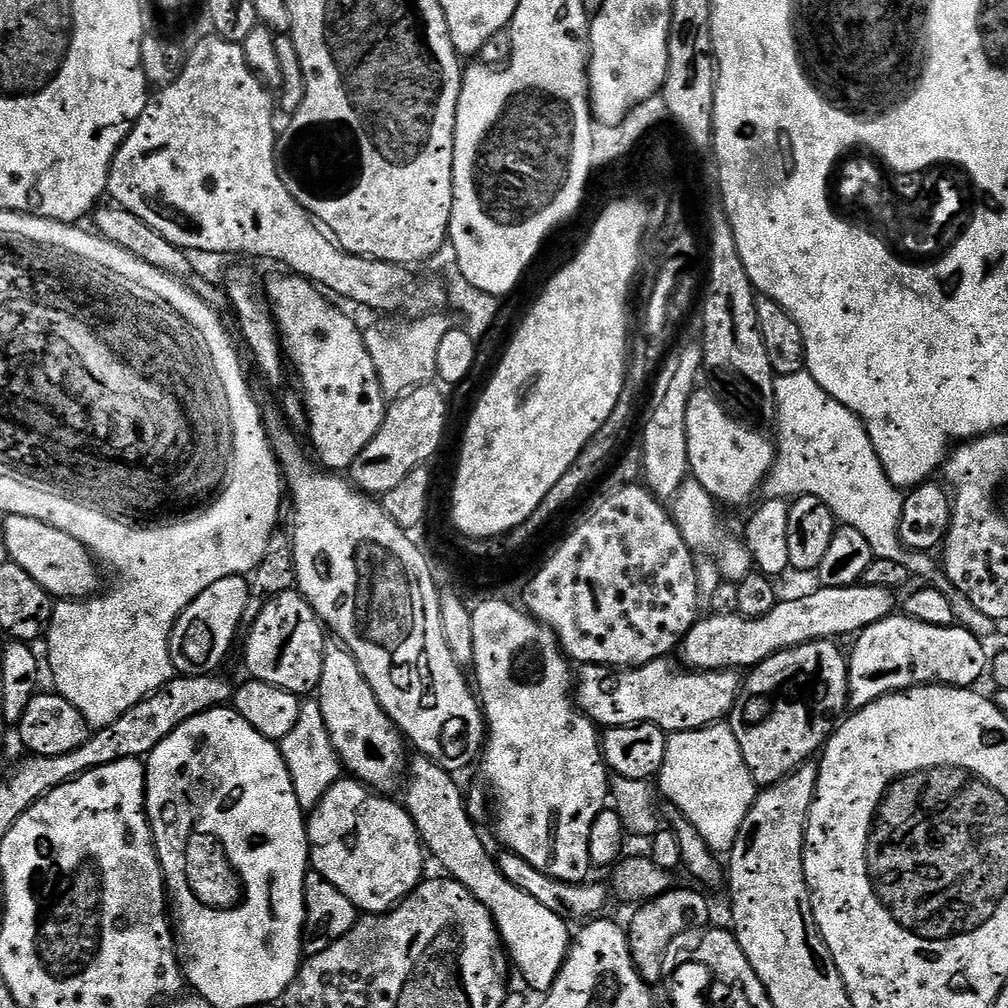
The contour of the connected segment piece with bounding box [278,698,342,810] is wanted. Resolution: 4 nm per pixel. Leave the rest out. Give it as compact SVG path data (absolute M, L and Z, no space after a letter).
M301 699L298 722L294 722L290 734L286 734L286 738L282 738L278 743L282 758L286 762L286 770L290 770L290 782L294 782L294 794L298 794L301 808L315 808L326 790L330 790L334 782L342 779L340 756L334 750L334 742L330 742L330 730L326 730L326 718L322 718L319 699Z

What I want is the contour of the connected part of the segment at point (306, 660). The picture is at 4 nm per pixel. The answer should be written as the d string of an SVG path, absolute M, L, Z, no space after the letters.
M298 590L280 593L272 599L267 599L265 608L247 632L248 641L244 644L244 664L248 667L247 675L251 679L261 680L276 688L297 694L312 694L319 689L326 651L326 643L324 644L326 628L316 617L316 611L312 609L310 602L306 602L306 598Z

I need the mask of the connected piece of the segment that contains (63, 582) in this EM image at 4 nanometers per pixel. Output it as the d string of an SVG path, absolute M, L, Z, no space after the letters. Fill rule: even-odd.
M4 516L2 522L9 561L22 566L22 570L26 570L26 574L30 574L38 586L46 589L49 596L60 600L83 600L101 591L101 569L88 548L78 542L78 538L70 538L70 534L62 530L46 526L46 522L38 522L38 518Z

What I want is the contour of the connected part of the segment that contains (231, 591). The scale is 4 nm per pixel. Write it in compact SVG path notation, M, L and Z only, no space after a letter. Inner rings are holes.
M231 576L206 586L182 613L170 634L170 658L173 669L181 676L207 676L221 671L220 663L228 656L236 631L241 630L247 599L251 596L249 581L242 576Z

